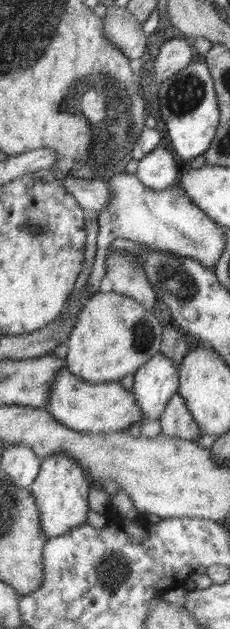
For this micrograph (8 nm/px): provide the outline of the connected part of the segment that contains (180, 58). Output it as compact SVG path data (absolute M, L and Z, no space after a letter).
M173 37L161 46L161 50L155 60L155 78L159 83L167 80L193 60L195 47L189 39Z

